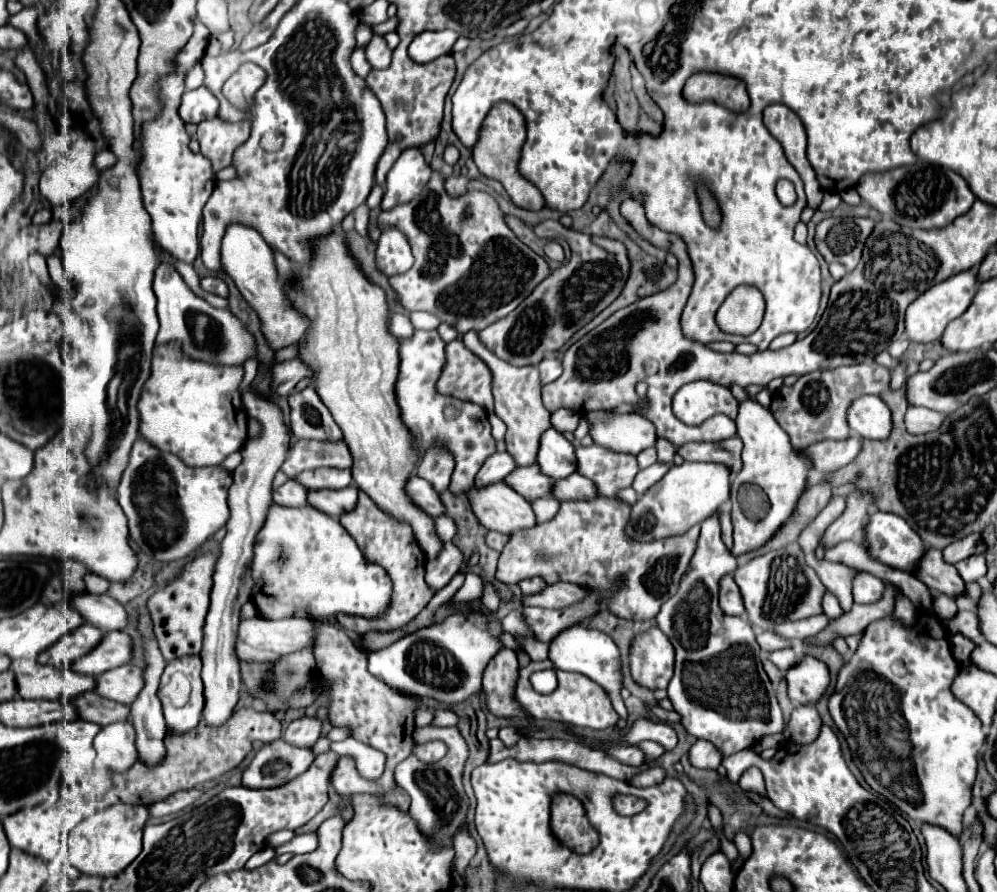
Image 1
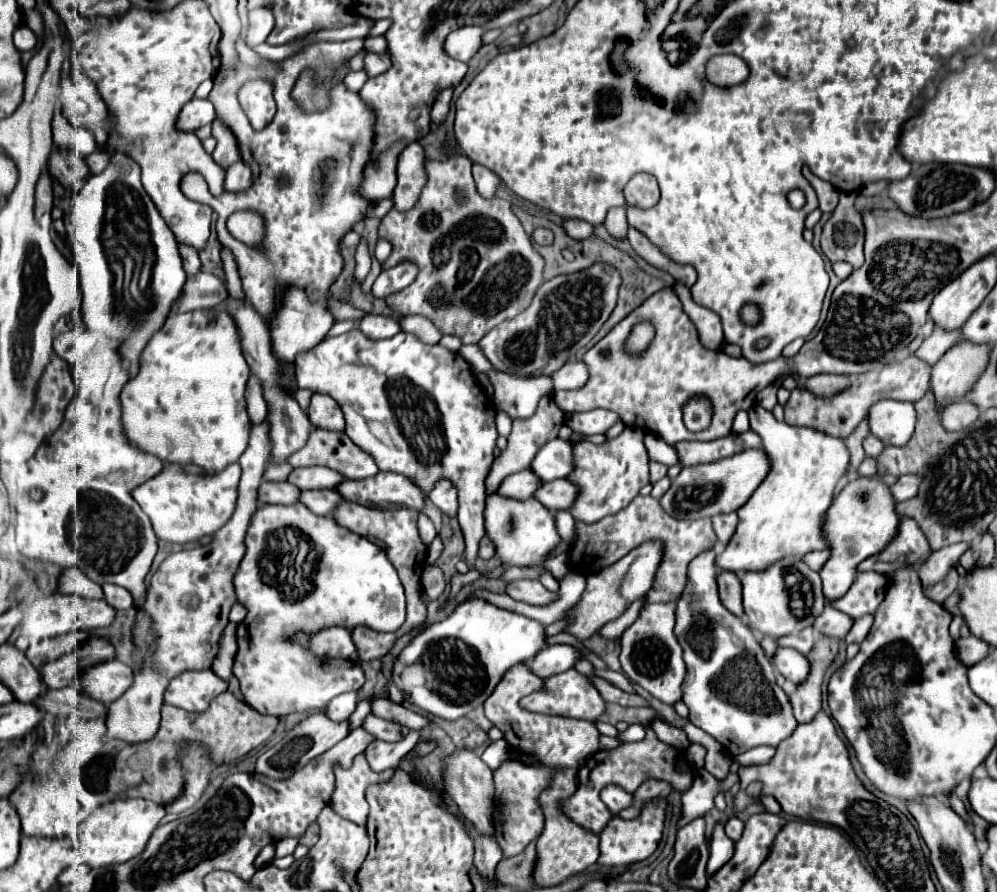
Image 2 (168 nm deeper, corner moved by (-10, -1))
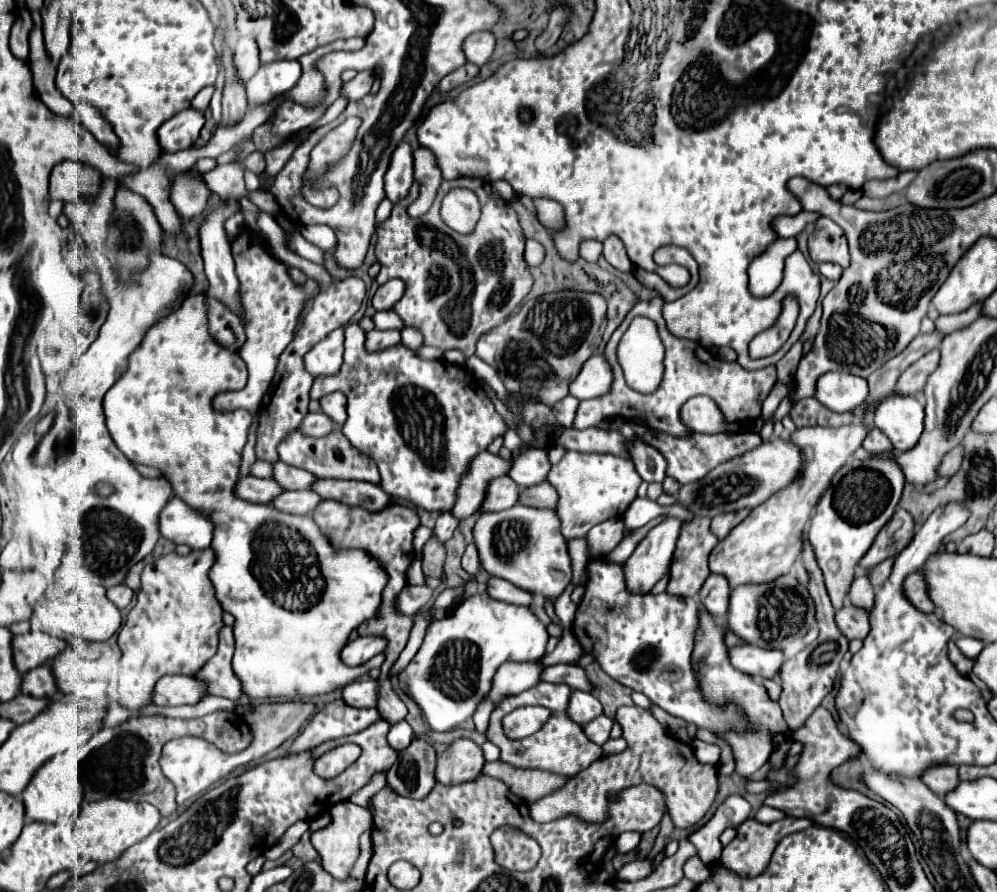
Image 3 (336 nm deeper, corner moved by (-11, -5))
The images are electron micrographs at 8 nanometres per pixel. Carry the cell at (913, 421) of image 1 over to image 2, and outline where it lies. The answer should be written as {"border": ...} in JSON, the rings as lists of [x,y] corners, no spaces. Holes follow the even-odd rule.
{"border":[[[956,401],[956,403],[944,405],[940,409],[940,421],[946,431],[962,431],[976,421],[978,413],[980,411],[976,407],[972,407],[972,403]]]}

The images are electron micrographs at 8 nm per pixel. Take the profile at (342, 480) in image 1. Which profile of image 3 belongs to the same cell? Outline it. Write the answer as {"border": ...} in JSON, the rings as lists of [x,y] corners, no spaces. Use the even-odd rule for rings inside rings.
{"border":[[[275,461],[273,463],[273,479],[283,489],[305,489],[305,487],[311,487],[315,477],[309,475],[307,471],[301,471],[297,467],[289,467],[287,463]]]}

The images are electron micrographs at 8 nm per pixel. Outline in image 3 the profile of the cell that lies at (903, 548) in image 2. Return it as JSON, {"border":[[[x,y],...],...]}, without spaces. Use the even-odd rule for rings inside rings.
{"border":[[[899,508],[889,519],[889,523],[879,531],[873,545],[865,553],[863,569],[871,569],[877,563],[881,563],[883,559],[901,553],[909,545],[913,535],[915,535],[915,527],[913,527],[911,515]]]}

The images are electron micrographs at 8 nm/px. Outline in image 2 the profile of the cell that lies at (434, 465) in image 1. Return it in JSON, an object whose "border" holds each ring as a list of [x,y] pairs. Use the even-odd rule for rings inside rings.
{"border":[[[440,479],[440,483],[434,485],[434,489],[430,491],[430,501],[440,507],[446,515],[454,517],[456,511],[458,511],[458,491],[456,487],[452,485],[452,481],[448,479]]]}

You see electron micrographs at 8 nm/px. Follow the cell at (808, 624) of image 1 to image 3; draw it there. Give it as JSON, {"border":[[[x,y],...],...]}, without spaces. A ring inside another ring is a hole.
{"border":[[[845,605],[835,613],[837,627],[841,627],[841,633],[851,641],[851,639],[865,639],[871,631],[869,625],[869,613],[865,609]]]}

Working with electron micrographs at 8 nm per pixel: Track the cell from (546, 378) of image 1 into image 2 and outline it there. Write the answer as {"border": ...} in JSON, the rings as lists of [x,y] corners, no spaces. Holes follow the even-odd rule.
{"border":[[[568,361],[564,367],[554,371],[550,375],[554,391],[558,389],[578,389],[586,383],[588,379],[588,369],[582,361]]]}

